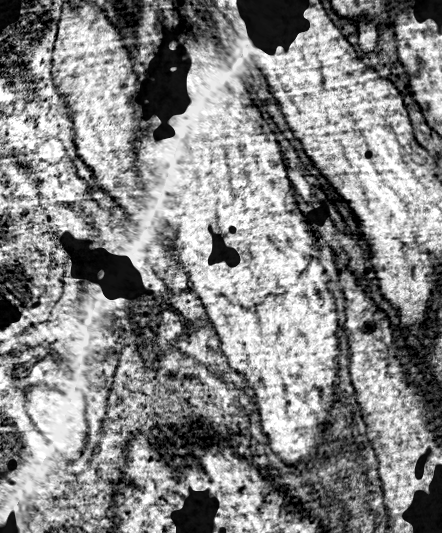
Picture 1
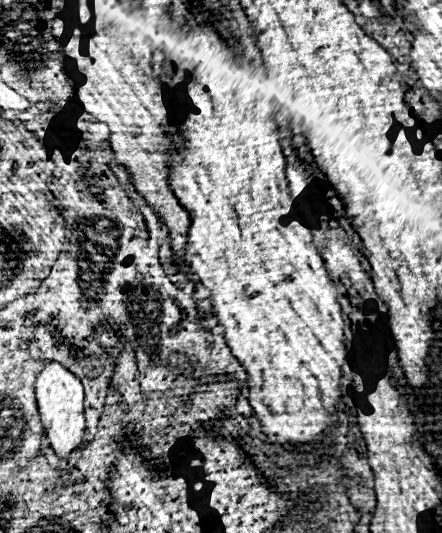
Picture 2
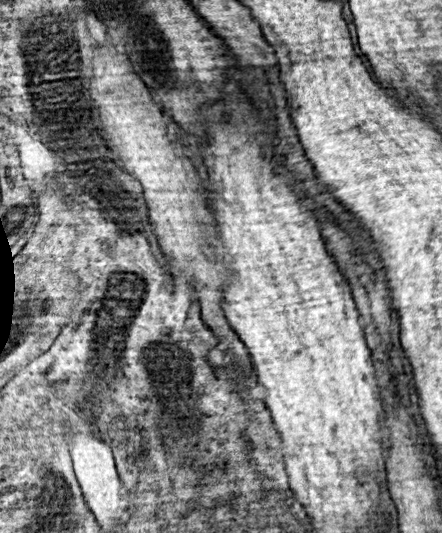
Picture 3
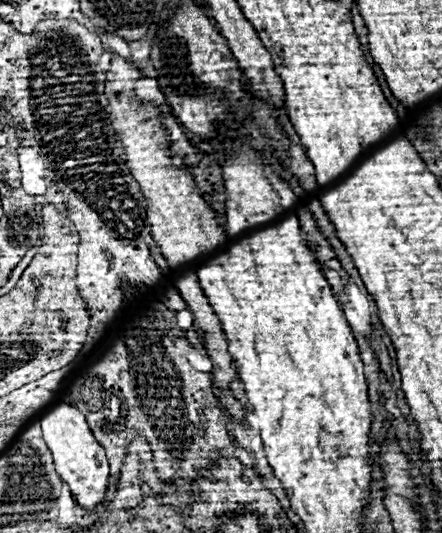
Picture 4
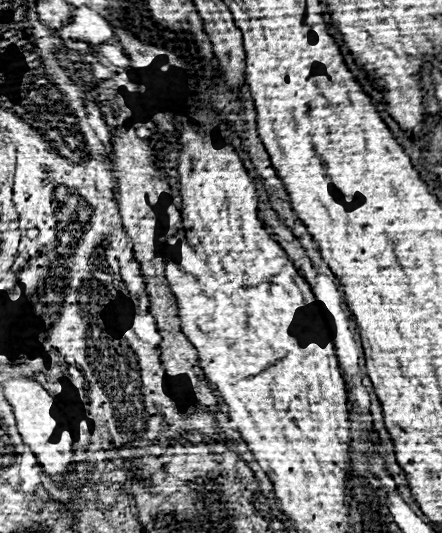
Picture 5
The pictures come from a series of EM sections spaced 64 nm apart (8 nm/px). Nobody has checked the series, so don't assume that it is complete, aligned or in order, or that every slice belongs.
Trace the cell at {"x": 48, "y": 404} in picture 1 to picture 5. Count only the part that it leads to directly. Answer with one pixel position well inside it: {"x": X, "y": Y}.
{"x": 46, "y": 429}

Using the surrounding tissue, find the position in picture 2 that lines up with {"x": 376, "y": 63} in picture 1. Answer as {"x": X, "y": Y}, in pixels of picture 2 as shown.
{"x": 375, "y": 30}

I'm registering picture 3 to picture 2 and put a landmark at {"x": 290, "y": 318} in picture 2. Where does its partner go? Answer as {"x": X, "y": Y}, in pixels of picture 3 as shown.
{"x": 325, "y": 380}

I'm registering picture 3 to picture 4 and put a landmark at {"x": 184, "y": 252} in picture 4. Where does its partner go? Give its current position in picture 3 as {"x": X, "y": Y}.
{"x": 183, "y": 251}

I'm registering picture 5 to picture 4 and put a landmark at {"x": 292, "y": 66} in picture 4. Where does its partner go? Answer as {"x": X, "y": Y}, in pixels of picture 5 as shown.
{"x": 249, "y": 19}

